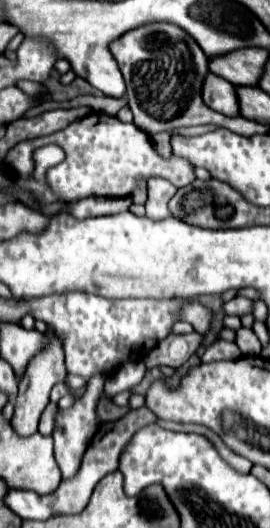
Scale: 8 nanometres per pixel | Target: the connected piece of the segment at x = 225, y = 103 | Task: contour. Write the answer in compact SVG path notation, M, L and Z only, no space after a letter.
M208 73L204 77L202 85L202 101L210 109L222 113L222 115L240 115L238 111L238 97L236 97L236 87L232 87L228 81L222 77L216 77L214 73Z

